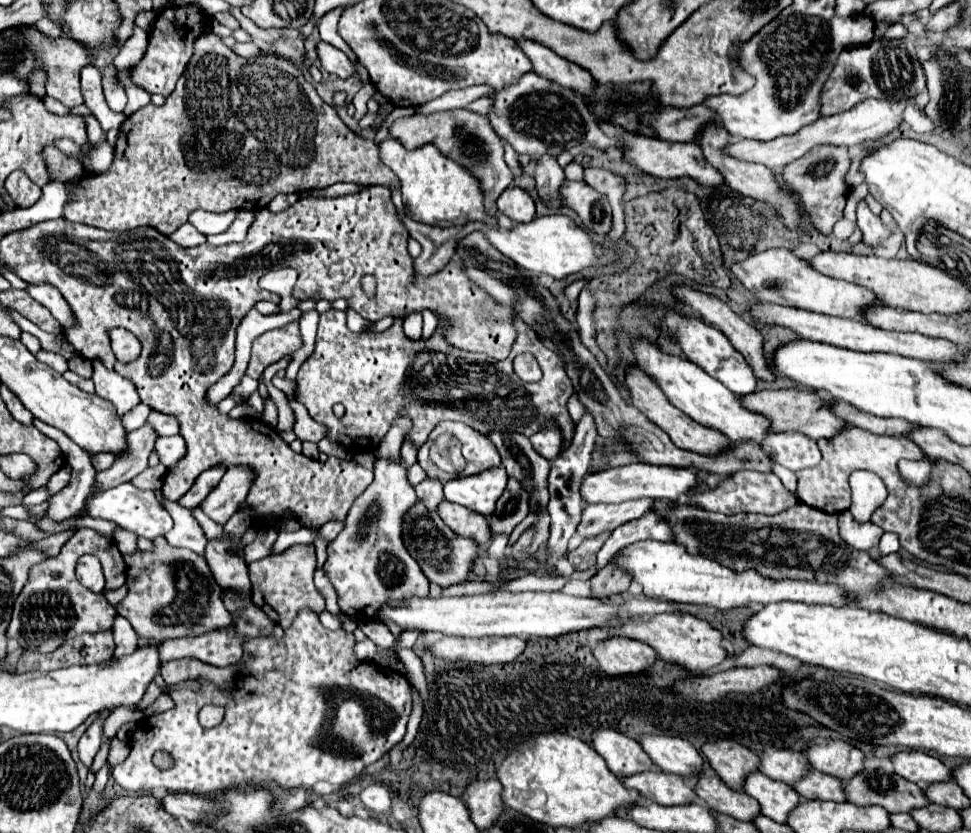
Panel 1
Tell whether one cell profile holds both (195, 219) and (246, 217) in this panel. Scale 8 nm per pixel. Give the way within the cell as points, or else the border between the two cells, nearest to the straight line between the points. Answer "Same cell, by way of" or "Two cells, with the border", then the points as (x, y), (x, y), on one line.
Two cells, with the border (207, 237), (211, 235), (218, 235), (222, 232), (225, 232), (230, 227), (230, 224), (232, 224), (232, 222), (236, 219), (238, 210)

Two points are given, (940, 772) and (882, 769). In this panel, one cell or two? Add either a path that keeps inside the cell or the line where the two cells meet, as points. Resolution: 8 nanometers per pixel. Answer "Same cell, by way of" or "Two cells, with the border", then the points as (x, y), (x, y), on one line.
Two cells, with the border (902, 750), (900, 753), (895, 753), (892, 756), (895, 773), (924, 788)

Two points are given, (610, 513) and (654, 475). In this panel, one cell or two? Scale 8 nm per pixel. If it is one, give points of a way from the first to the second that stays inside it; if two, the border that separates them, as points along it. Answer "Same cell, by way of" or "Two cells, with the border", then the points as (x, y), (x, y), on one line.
Two cells, with the border (584, 504), (619, 504), (622, 502), (629, 502), (630, 500), (639, 500), (644, 498), (649, 498), (655, 501)

